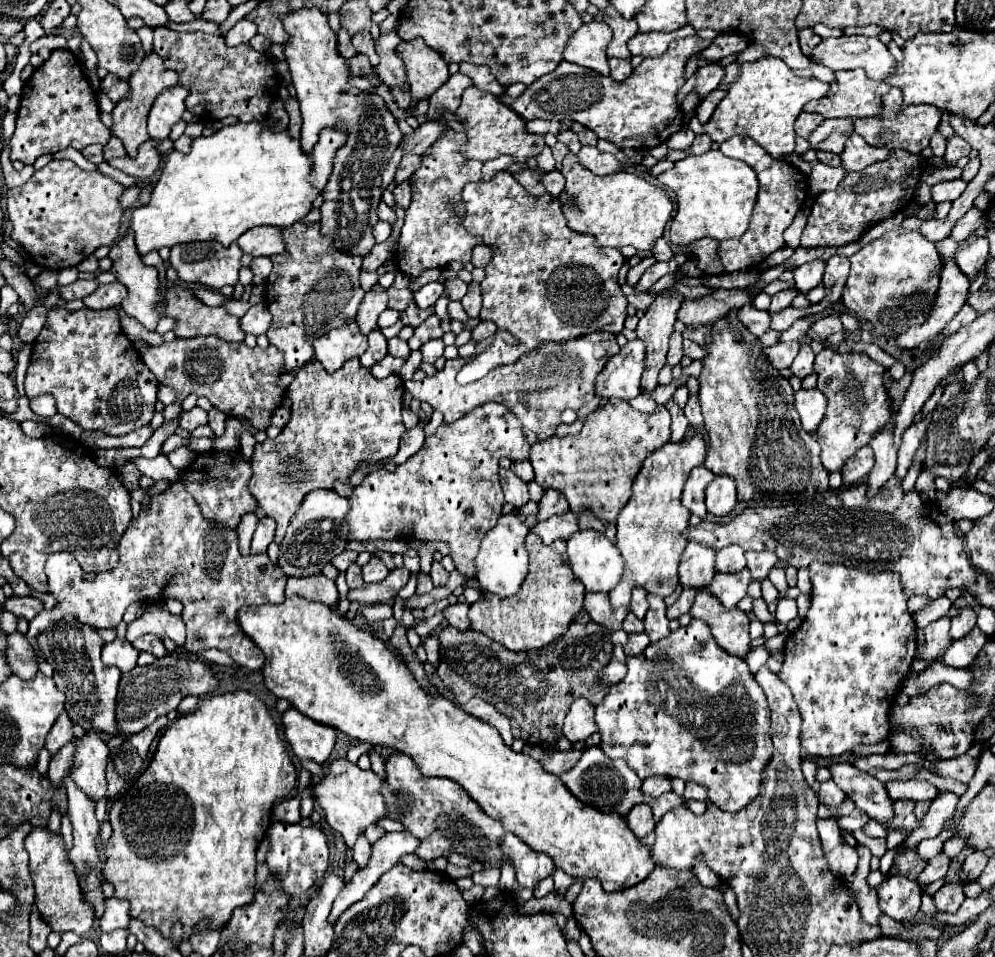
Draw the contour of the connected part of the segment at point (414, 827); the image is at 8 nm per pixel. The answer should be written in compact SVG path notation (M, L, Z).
M394 754L386 760L386 778L384 778L384 800L388 802L388 816L400 820L410 834L416 838L426 838L436 828L440 828L452 842L454 852L470 856L484 866L502 866L510 862L516 870L520 886L534 888L540 880L548 878L554 870L552 858L546 854L534 852L526 842L516 838L516 834L506 832L500 820L490 818L478 802L454 780L450 778L428 778L406 754Z

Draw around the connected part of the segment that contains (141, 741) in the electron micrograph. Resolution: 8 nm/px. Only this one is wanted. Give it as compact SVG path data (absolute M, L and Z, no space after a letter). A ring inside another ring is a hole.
M160 716L156 719L156 722L152 722L148 728L144 728L144 732L138 732L138 734L130 734L128 736L128 742L138 750L138 754L146 760L148 758L148 750L150 750L150 744L152 740L166 728L168 724L168 718L166 716Z

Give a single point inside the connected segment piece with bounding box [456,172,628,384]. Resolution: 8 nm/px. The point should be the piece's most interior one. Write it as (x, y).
(546, 282)

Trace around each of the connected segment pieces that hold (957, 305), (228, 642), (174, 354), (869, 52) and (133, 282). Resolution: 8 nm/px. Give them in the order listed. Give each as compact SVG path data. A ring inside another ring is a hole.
M954 256L944 262L944 270L940 274L940 290L936 294L936 310L932 310L932 318L920 326L912 326L912 330L900 334L898 346L902 348L918 348L920 342L932 340L966 304L970 288L970 278L958 268Z
M181 481L171 482L166 492L152 498L150 508L141 510L140 516L130 522L118 552L118 566L100 574L84 572L68 552L52 554L46 562L46 576L56 606L48 612L40 612L30 622L26 638L36 638L42 630L68 614L94 628L116 630L130 602L178 598L184 604L182 618L188 628L188 652L200 656L202 650L218 648L230 654L242 668L262 668L264 654L238 628L236 610L250 604L282 602L286 574L278 564L272 564L264 552L242 556L238 550L238 532L204 518L200 506Z
M140 336L132 338L132 342L144 364L156 374L158 382L176 388L180 394L176 404L164 408L164 420L172 420L180 412L180 402L188 394L196 394L208 398L212 406L222 410L226 416L242 416L254 428L266 430L272 410L284 400L284 392L276 386L276 378L282 374L282 354L274 346L268 346L266 350L258 346L248 348L244 342L230 344L216 336L178 338L162 346L144 346Z
M870 36L826 38L816 46L812 56L834 72L864 68L872 80L886 80L896 72L896 60L890 50Z
M128 230L128 234L110 248L110 260L112 260L112 274L116 274L118 282L122 282L128 288L128 298L122 302L122 308L128 316L136 318L144 328L148 330L156 330L156 324L160 320L158 308L160 308L160 280L158 280L158 270L154 266L146 266L136 250L134 244L134 236Z

